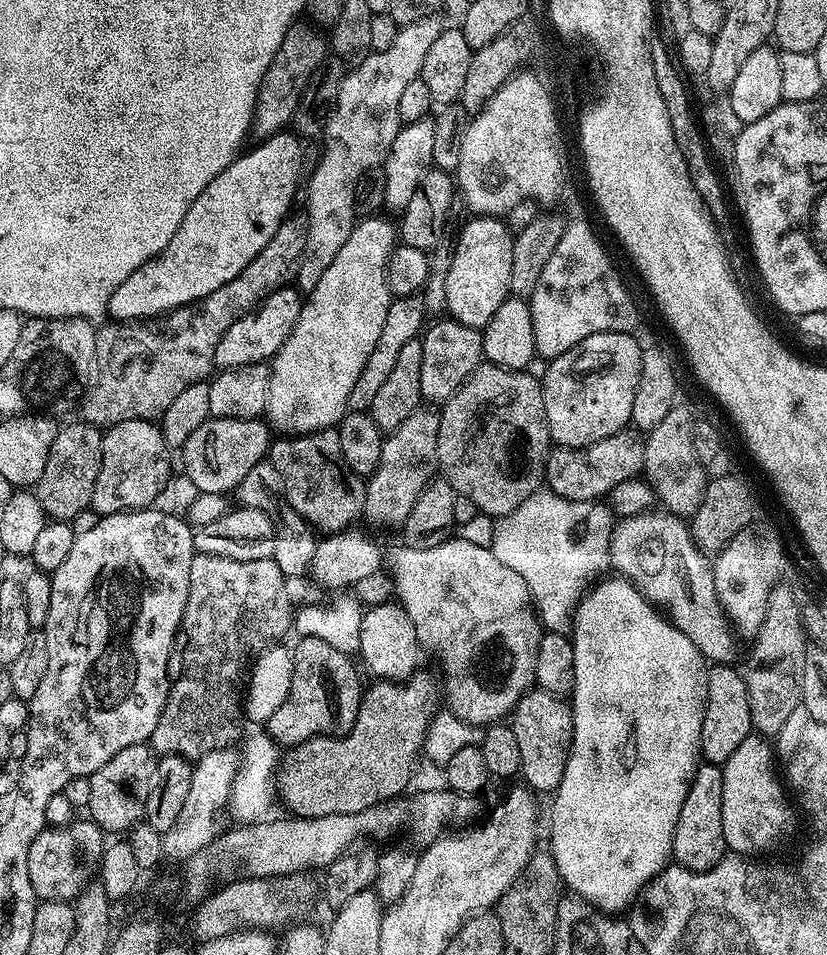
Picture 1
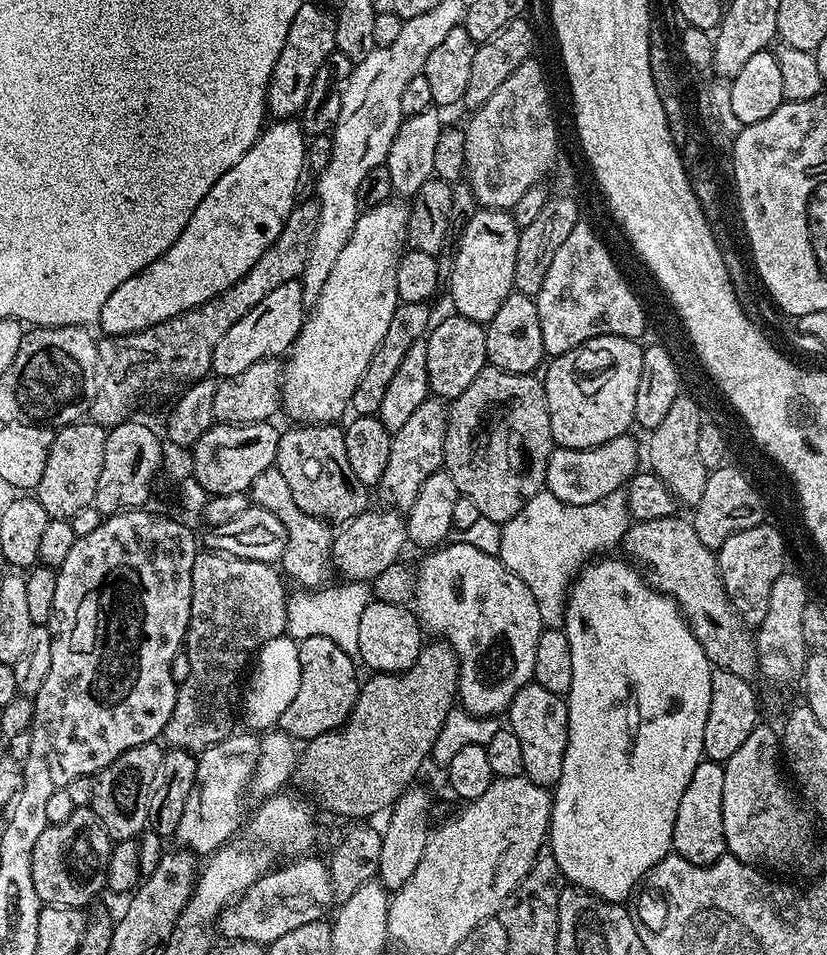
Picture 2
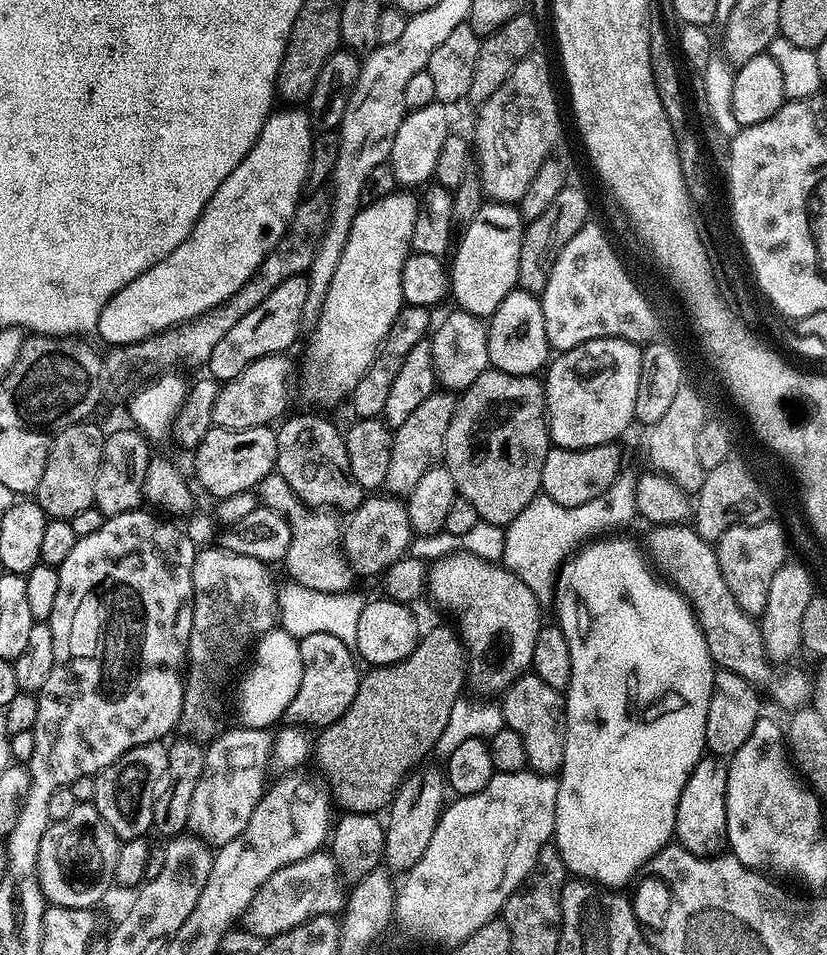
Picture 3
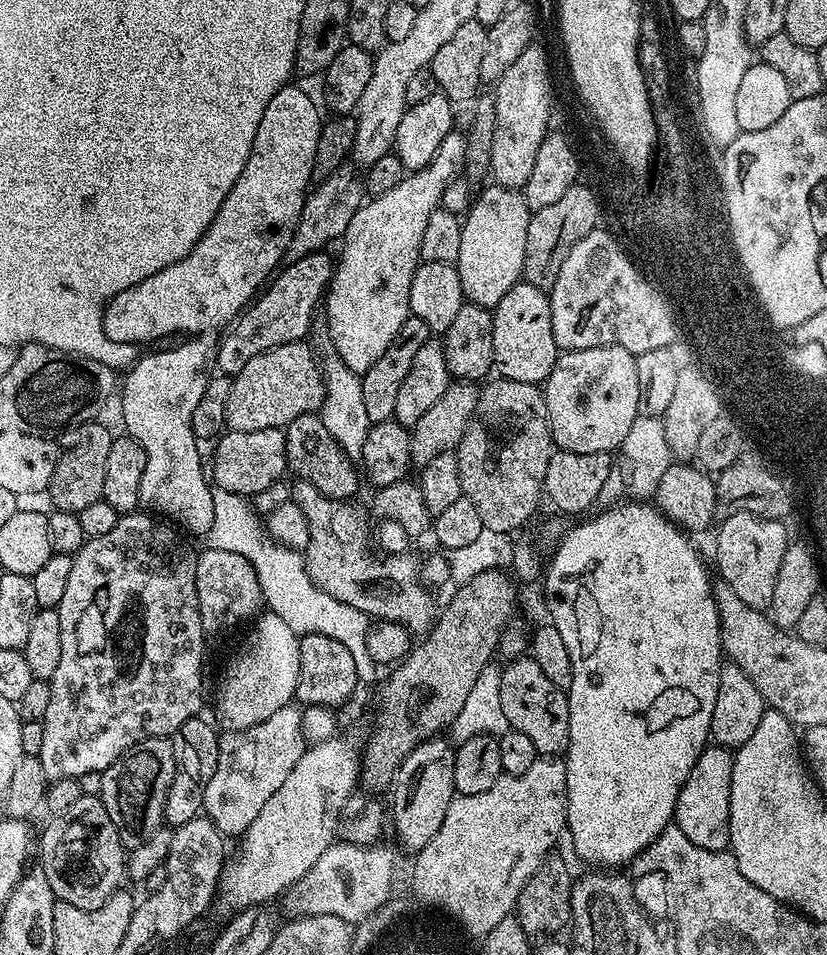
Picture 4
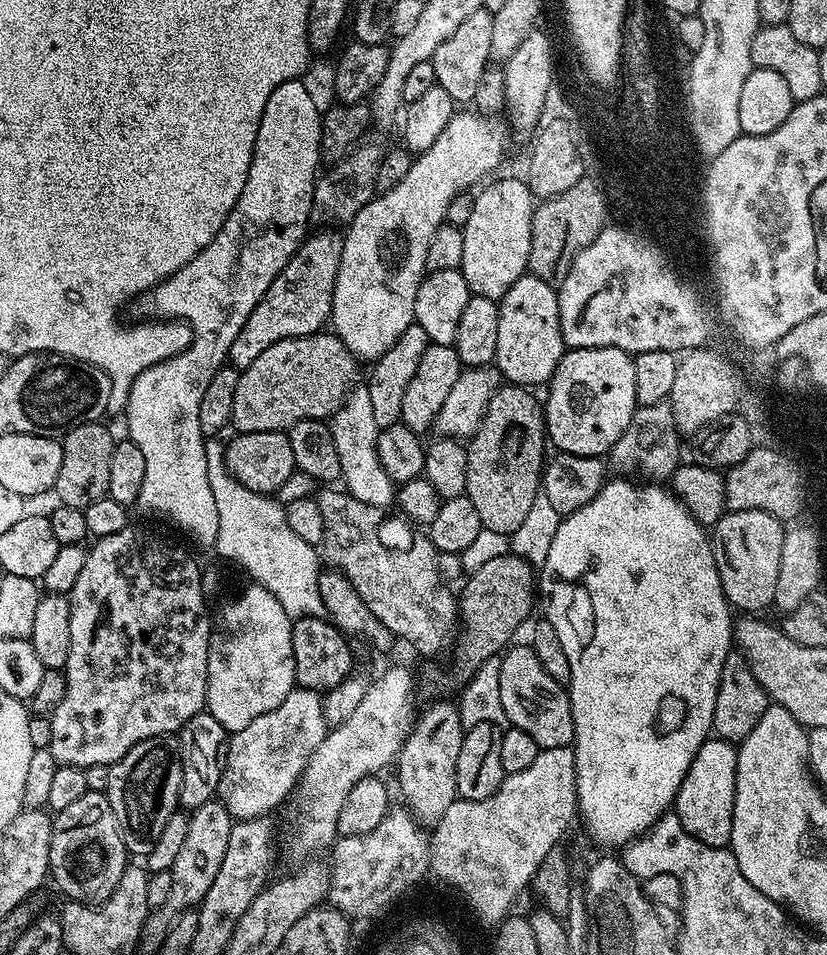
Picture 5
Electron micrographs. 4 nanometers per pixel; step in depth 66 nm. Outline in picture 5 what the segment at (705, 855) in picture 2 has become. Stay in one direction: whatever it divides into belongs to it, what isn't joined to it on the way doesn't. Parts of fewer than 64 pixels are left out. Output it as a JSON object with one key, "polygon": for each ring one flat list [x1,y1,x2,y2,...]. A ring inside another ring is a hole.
{"polygon":[[709,738,694,754,694,762,690,762,690,770,686,770,686,778,682,778,682,786,676,795,674,811,682,826,698,842,706,842,706,846,728,848,732,843,730,830,734,822,734,794,736,793,736,750,737,745,731,740]]}

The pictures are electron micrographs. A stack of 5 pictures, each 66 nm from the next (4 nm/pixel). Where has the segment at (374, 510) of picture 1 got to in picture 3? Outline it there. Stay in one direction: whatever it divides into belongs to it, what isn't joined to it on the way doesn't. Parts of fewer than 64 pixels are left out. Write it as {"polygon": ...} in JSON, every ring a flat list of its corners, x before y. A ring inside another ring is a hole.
{"polygon":[[447,390,433,392,422,406,402,422,392,433,392,454,390,470,386,472,384,488,392,494,407,494,418,486,418,478,426,474,426,470,437,467,443,461,446,446,446,430,450,430,451,419,454,418,457,397]]}

